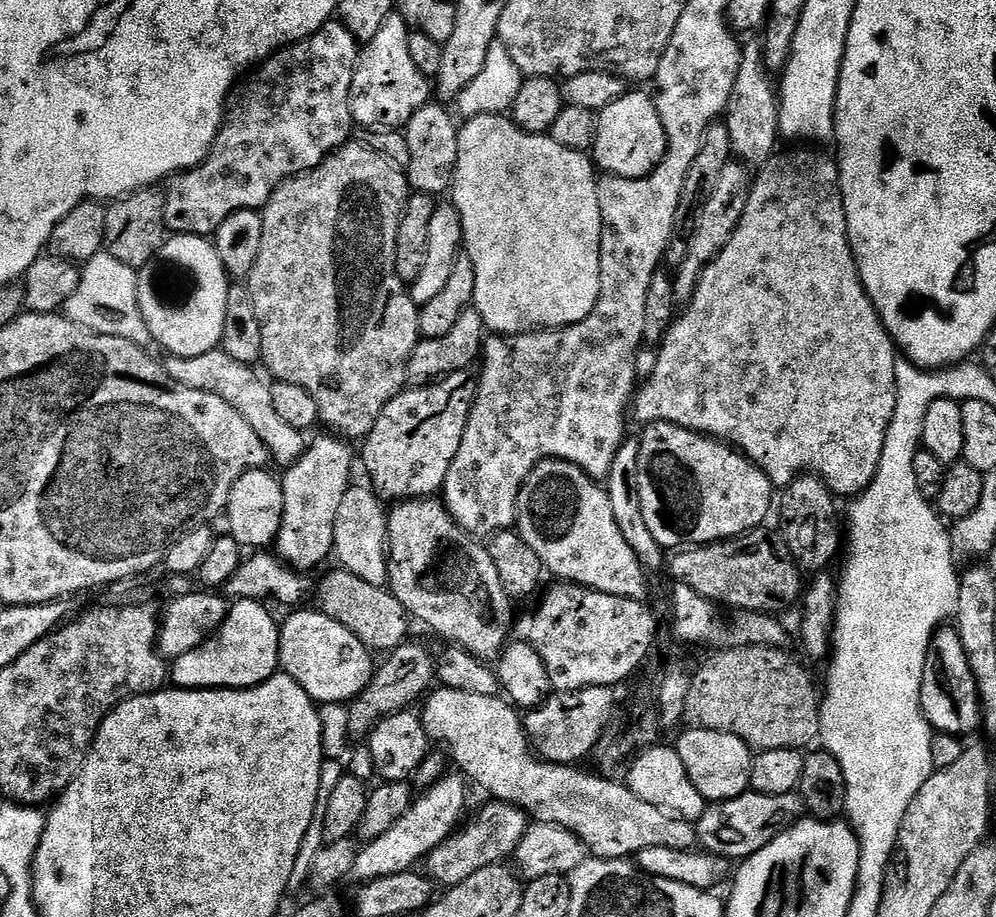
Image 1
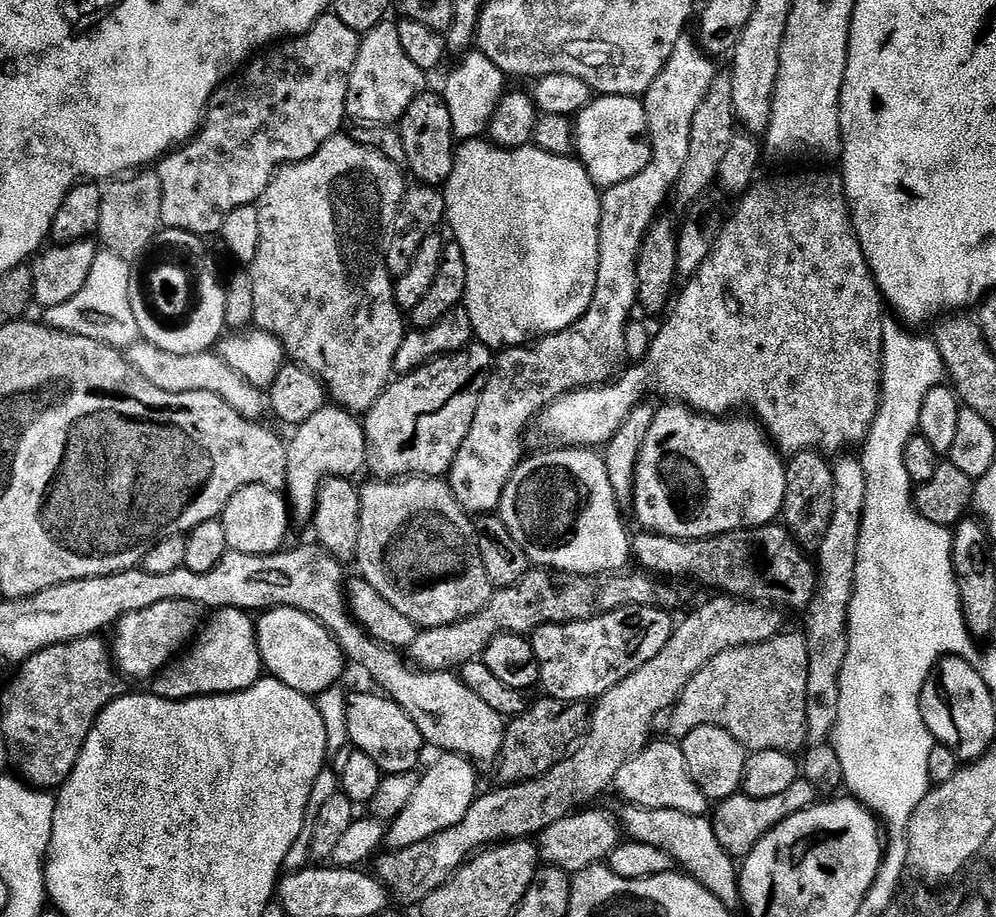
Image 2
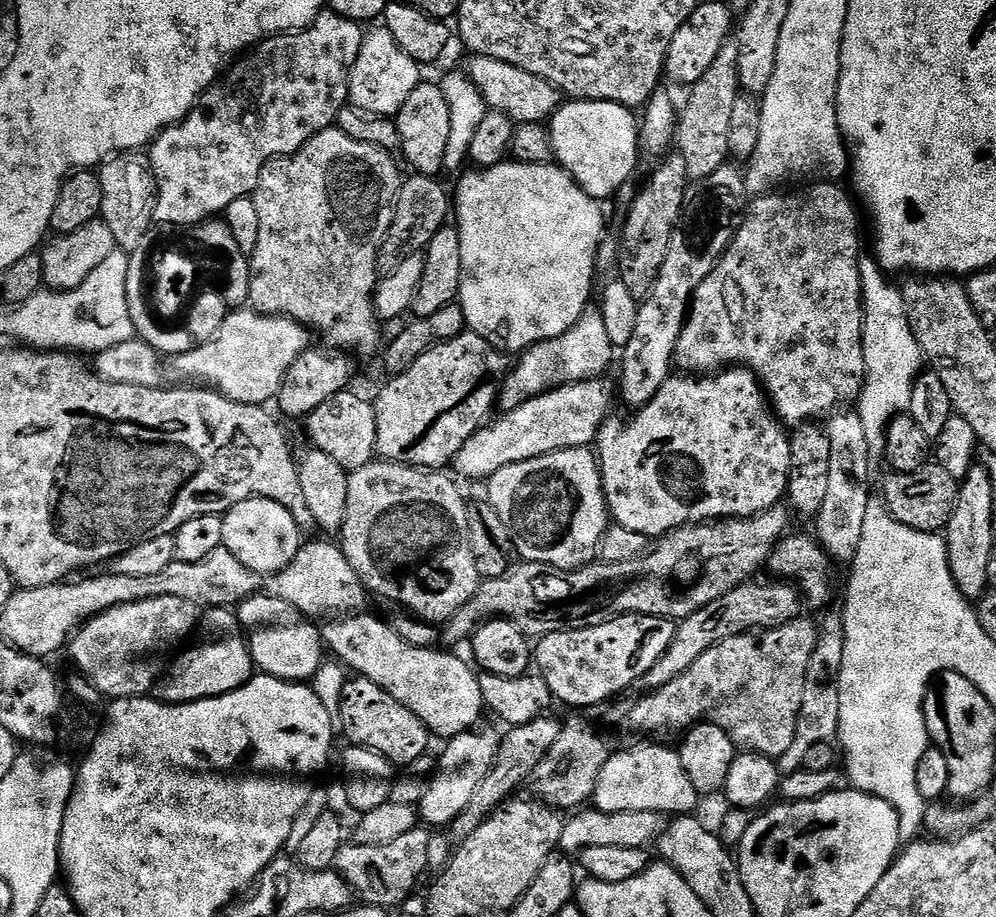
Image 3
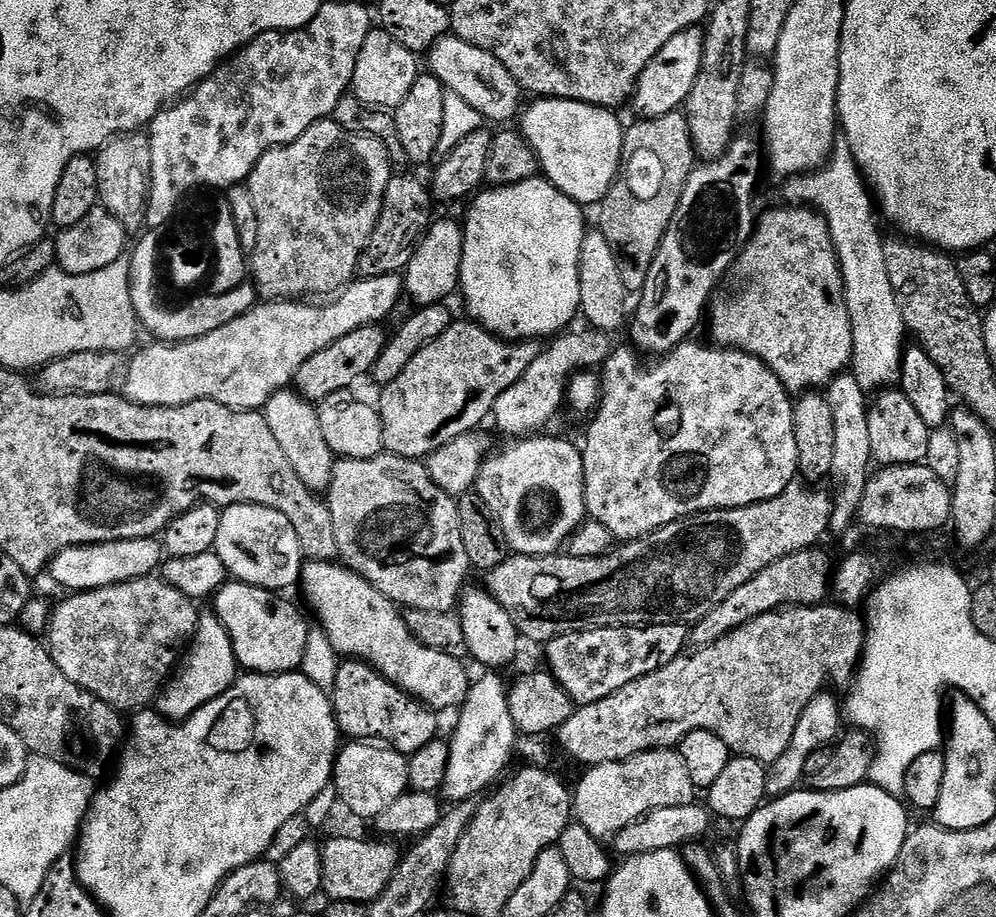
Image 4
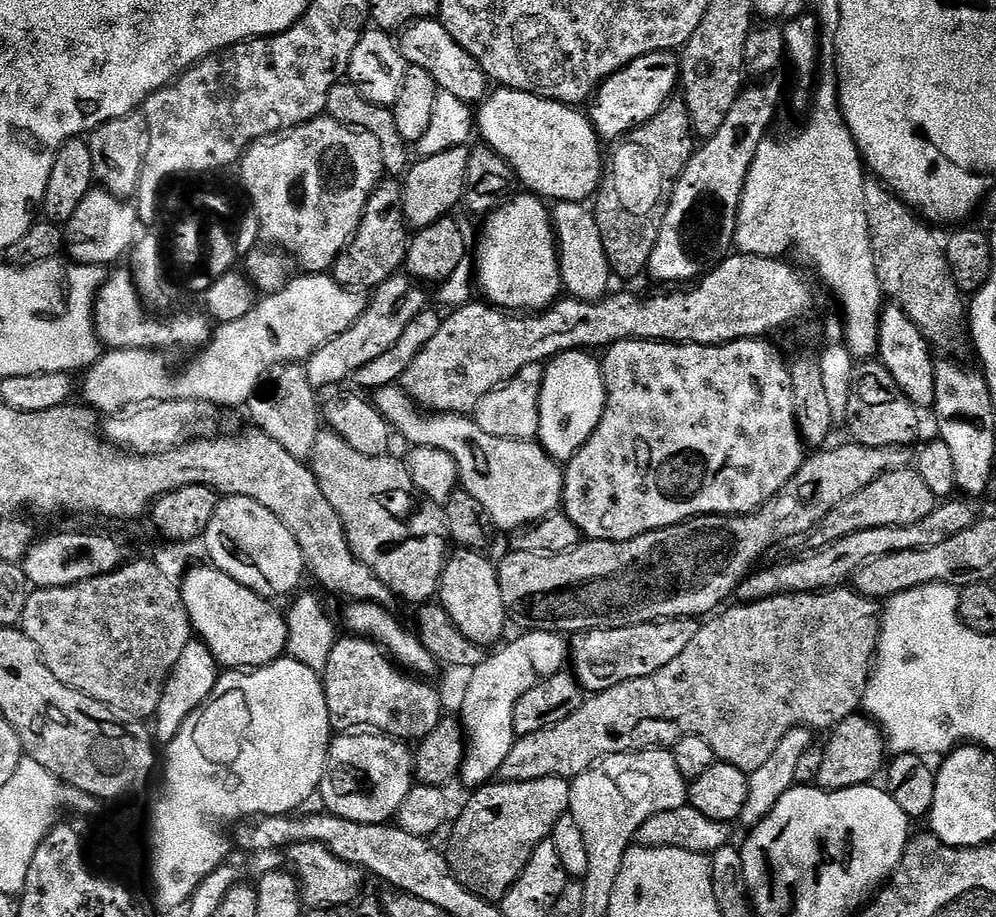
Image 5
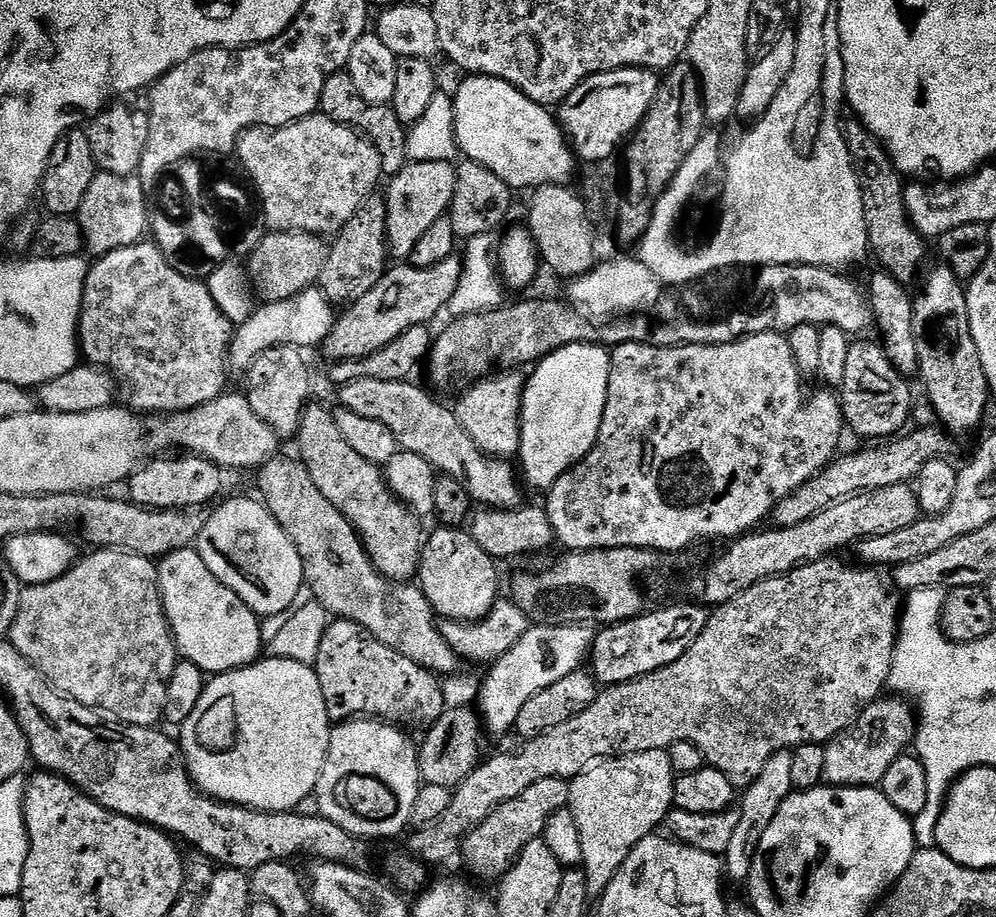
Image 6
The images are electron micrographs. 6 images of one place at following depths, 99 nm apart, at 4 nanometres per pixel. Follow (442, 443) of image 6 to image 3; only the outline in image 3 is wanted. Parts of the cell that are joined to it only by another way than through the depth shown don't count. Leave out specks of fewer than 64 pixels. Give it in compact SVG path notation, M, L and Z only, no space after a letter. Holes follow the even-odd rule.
M591 447L558 450L554 454L530 458L526 462L514 462L489 476L486 487L487 503L498 514L505 533L509 537L512 535L512 544L521 561L571 570L582 568L597 559L602 538L610 527L610 513L600 477L600 461Z

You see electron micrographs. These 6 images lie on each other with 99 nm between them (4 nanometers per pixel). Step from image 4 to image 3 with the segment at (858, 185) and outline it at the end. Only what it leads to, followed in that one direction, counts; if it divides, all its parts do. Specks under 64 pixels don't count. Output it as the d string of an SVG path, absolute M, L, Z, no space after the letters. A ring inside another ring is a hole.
M861 259L860 281L864 299L862 338L866 370L864 389L858 397L858 411L866 429L866 443L874 458L884 455L889 424L897 416L908 412L910 394L914 394L916 380L926 364L924 352L908 321L908 305L904 302L903 291L887 279L891 280L875 259Z

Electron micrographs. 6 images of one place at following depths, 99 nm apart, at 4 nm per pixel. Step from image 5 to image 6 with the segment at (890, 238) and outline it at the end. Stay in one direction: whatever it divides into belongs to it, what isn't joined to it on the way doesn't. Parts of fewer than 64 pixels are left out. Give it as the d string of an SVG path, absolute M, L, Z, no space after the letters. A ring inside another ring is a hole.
M855 118L849 120L849 124L847 121L843 125L844 137L852 163L856 165L856 177L862 190L862 206L868 223L868 247L874 256L880 259L879 267L883 271L891 274L899 284L911 285L911 280L915 281L918 273L925 267L926 240L908 218L908 211L904 205L905 185L900 184L901 173L892 165L888 152L885 151L880 140L874 138L874 134L870 134L870 130L859 120ZM916 271L918 271L917 276Z

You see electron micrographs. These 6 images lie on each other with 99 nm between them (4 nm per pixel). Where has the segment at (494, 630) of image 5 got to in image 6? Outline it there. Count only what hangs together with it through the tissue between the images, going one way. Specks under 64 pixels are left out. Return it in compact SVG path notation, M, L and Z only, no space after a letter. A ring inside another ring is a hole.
M447 526L437 527L437 532L427 537L420 558L418 587L431 602L437 617L445 621L479 622L490 614L500 593L498 564L478 542L471 531Z

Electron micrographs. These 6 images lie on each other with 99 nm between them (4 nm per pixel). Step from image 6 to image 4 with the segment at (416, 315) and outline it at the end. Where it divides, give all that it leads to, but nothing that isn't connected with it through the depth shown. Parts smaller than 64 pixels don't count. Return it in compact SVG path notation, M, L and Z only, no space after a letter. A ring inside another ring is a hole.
M374 324L359 328L346 334L346 338L338 338L333 344L326 346L326 350L318 350L314 358L306 358L306 362L302 362L302 366L296 371L295 391L299 392L303 400L319 402L352 390L359 382L360 376L367 377L378 362L386 343L384 330Z

